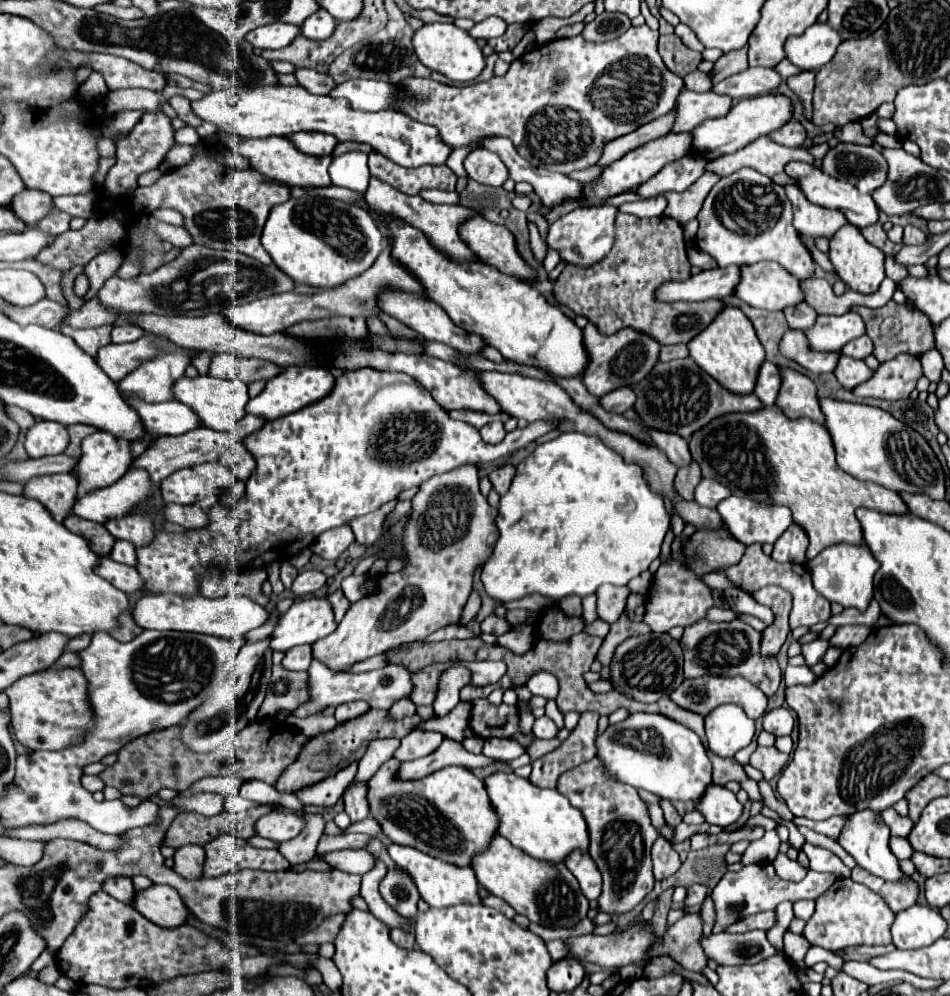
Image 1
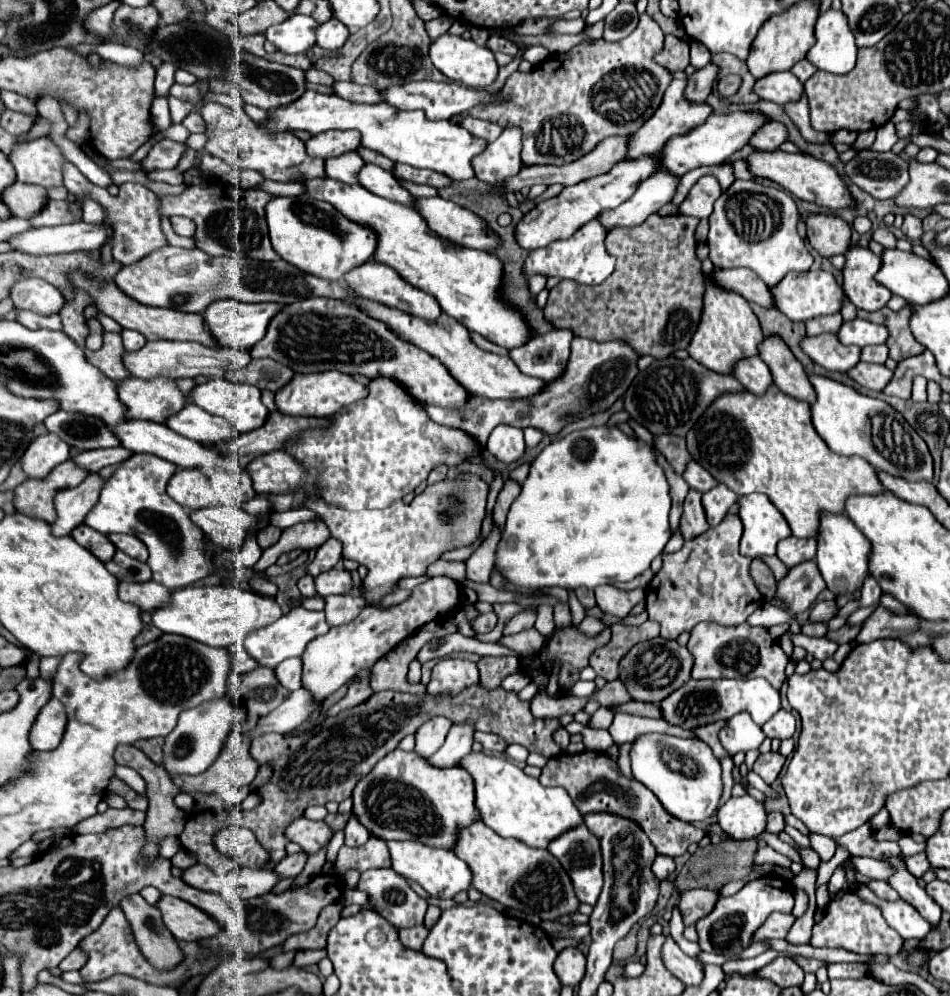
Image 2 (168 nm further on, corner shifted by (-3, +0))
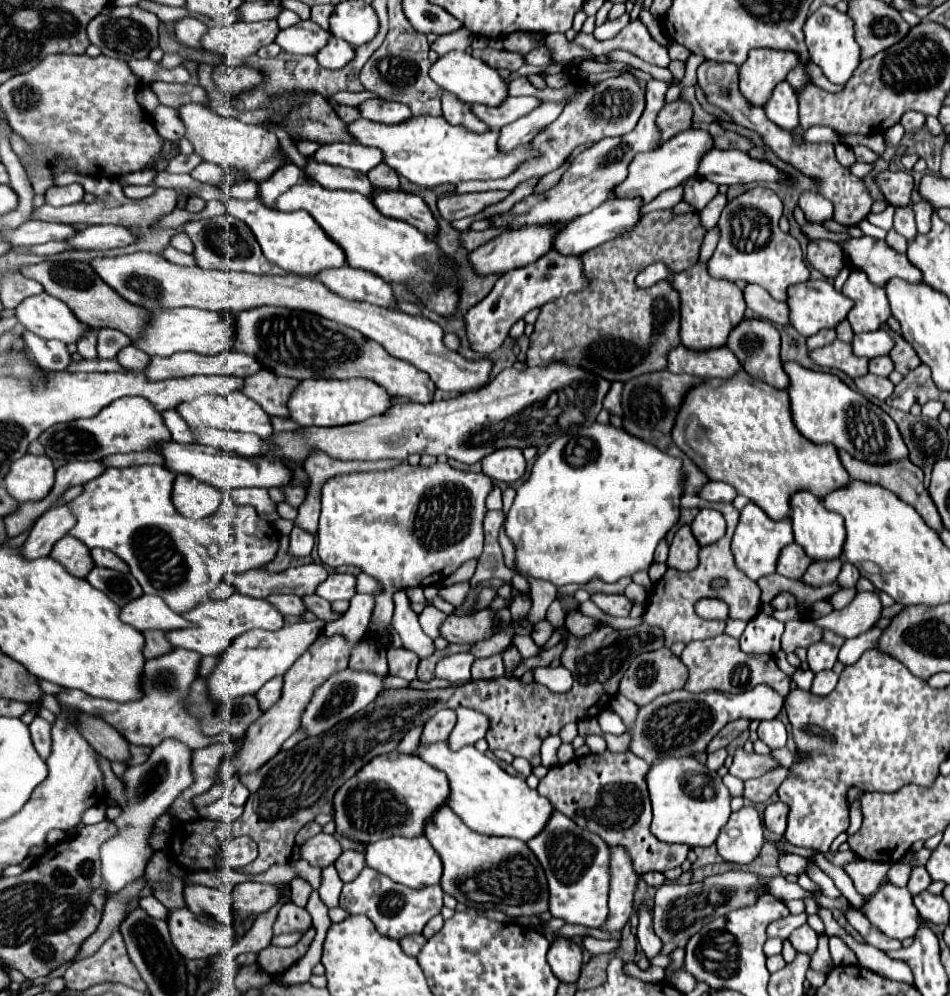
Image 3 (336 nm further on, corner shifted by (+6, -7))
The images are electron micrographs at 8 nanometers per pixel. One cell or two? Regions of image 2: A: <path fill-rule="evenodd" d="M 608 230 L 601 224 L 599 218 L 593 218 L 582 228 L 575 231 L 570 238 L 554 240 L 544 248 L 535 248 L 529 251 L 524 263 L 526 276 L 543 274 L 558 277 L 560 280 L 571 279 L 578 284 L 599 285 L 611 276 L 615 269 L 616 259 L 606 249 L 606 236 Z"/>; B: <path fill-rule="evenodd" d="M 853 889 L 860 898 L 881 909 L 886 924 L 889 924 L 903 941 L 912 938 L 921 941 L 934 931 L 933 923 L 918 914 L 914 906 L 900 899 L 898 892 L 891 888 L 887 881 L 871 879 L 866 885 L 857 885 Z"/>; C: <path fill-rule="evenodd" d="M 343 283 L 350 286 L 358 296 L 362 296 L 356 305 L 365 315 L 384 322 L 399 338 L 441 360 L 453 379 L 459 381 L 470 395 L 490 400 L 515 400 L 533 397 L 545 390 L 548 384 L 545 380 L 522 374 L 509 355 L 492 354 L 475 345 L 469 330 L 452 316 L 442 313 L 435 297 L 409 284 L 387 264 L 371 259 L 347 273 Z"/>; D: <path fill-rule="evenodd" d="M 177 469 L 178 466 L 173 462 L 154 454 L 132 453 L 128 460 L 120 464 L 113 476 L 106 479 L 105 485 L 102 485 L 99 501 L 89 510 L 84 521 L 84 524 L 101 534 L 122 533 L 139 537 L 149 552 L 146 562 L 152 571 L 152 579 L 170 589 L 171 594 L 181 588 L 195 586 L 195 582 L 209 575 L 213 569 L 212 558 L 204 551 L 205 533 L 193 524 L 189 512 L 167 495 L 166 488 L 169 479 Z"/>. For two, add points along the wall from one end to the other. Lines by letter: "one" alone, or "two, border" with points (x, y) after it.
A: one
B: two, border (865, 885), (881, 899), (899, 899)
C: two, border (362, 299), (365, 298), (383, 303), (430, 322), (435, 322), (442, 313)
D: one

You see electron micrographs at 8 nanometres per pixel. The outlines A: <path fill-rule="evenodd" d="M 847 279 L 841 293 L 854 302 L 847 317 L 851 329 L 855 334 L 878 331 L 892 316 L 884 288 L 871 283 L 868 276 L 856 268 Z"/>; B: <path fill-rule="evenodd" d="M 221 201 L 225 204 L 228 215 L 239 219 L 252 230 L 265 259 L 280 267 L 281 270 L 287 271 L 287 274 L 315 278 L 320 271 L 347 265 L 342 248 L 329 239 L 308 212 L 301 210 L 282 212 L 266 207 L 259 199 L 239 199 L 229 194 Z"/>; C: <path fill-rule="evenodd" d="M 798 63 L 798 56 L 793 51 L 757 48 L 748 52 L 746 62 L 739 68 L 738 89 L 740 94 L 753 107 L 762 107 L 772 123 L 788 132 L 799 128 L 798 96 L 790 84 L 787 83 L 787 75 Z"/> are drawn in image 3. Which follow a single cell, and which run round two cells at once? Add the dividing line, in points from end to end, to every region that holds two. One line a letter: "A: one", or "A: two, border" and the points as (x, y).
A: one
B: one
C: two, border (786, 80), (782, 80), (773, 89), (763, 107)

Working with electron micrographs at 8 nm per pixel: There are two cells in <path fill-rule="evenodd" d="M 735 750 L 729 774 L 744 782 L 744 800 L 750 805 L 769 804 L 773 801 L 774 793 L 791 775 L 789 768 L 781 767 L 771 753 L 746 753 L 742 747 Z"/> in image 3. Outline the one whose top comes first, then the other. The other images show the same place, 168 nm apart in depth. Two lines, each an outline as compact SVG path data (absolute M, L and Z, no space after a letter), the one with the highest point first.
M742 747L735 750L735 753L733 753L734 762L729 767L729 774L742 781L760 777L781 766L781 763L771 753L766 755L755 752L746 753Z
M776 768L764 775L748 779L744 782L744 789L742 795L746 803L750 805L755 804L769 804L773 801L774 793L777 793L778 788L781 787L785 779L791 775L789 768Z

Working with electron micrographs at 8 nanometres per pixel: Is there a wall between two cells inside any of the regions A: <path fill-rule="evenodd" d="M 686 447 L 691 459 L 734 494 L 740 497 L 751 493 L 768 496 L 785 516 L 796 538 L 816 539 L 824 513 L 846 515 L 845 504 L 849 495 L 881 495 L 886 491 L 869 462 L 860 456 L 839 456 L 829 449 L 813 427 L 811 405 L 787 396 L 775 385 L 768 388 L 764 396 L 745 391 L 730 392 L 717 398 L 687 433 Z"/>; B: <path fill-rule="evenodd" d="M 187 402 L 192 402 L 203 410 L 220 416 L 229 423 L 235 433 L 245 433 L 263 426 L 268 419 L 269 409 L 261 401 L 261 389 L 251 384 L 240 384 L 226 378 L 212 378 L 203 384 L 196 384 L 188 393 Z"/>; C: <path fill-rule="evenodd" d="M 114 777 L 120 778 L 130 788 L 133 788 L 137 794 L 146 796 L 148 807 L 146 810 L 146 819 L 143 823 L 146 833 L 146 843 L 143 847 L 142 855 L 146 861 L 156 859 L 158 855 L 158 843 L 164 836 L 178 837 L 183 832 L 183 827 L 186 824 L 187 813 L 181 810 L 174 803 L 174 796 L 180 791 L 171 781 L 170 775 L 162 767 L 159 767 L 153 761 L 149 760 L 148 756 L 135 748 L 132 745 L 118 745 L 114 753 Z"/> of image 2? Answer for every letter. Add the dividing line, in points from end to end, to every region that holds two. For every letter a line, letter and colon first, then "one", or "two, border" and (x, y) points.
A: one
B: one
C: two, border (116, 765), (123, 764), (131, 767), (146, 784), (146, 795)

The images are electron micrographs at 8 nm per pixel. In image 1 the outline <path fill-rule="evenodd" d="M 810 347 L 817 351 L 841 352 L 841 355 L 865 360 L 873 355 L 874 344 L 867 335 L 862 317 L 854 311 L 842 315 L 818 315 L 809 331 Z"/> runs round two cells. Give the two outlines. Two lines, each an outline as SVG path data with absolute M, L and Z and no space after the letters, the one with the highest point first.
M854 311L842 315L818 315L809 331L810 347L817 351L841 352L851 340L867 335L862 317Z
M868 335L851 340L849 344L844 345L841 355L855 358L855 360L865 360L866 357L873 355L874 344Z

